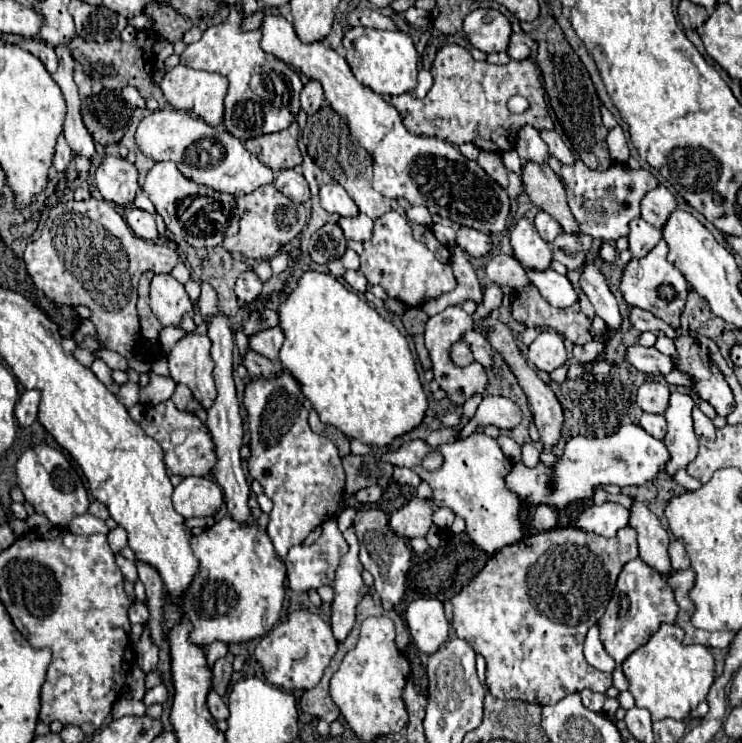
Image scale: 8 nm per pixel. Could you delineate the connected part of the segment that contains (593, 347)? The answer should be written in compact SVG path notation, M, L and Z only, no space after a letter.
M593 339L591 343L587 345L575 345L573 347L573 359L579 361L579 363L585 363L585 361L591 361L595 359L595 355L603 349L603 343L599 343L597 339Z

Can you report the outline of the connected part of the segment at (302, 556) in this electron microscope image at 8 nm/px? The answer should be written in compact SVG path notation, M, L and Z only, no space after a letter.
M329 519L323 523L321 527L321 537L305 547L305 545L295 545L289 549L289 555L287 555L287 579L289 579L289 587L295 595L301 595L301 593L307 593L309 589L319 589L323 585L333 585L333 579L335 579L335 569L341 561L341 557L349 551L349 545L347 541L343 539L343 533L339 531L337 527L337 519Z

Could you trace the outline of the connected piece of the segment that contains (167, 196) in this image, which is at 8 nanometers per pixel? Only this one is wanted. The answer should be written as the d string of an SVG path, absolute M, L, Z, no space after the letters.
M167 161L155 163L145 177L143 189L153 201L157 213L163 217L167 229L175 237L185 239L193 247L221 245L223 237L235 235L235 231L239 231L239 215L235 211L235 197L213 191L211 187L191 183L189 179L179 175L179 171L175 171L175 163L167 163Z

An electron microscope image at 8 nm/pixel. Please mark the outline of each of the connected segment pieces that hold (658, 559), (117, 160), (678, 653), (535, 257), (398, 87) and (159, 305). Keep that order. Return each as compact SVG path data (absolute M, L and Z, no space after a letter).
M635 501L631 509L631 527L635 527L639 535L639 557L663 577L667 577L673 571L667 553L669 535L661 527L659 519L643 503Z
M105 155L103 163L95 173L95 181L103 199L119 207L129 205L135 199L135 193L139 189L135 165L121 157Z
M663 623L651 639L633 651L621 665L627 681L629 693L635 697L635 705L651 713L653 721L659 719L685 719L701 701L707 699L709 687L715 681L715 661L707 647L703 645L683 645L685 631L679 625Z
M523 217L511 231L511 247L519 263L527 269L545 271L551 265L551 249L535 231L535 225Z
M351 27L343 37L345 59L357 81L377 95L403 95L417 87L417 51L411 37L403 31L379 31Z
M155 275L151 281L151 311L163 327L177 327L183 315L193 311L193 303L177 279Z

